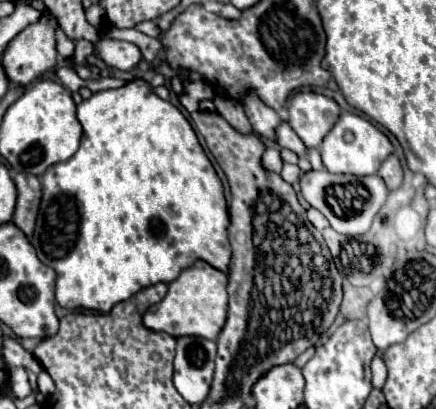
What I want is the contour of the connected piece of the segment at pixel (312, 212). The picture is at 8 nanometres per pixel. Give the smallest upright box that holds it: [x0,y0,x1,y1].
[308,209,328,231]

